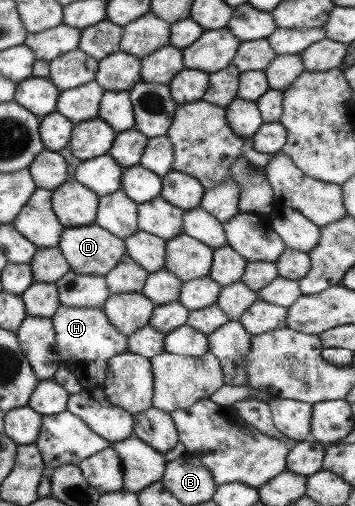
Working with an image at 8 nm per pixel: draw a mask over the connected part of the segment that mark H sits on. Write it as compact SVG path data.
M59 306L50 317L61 365L77 378L83 389L98 392L105 381L107 361L127 350L127 339L111 326L102 308Z

